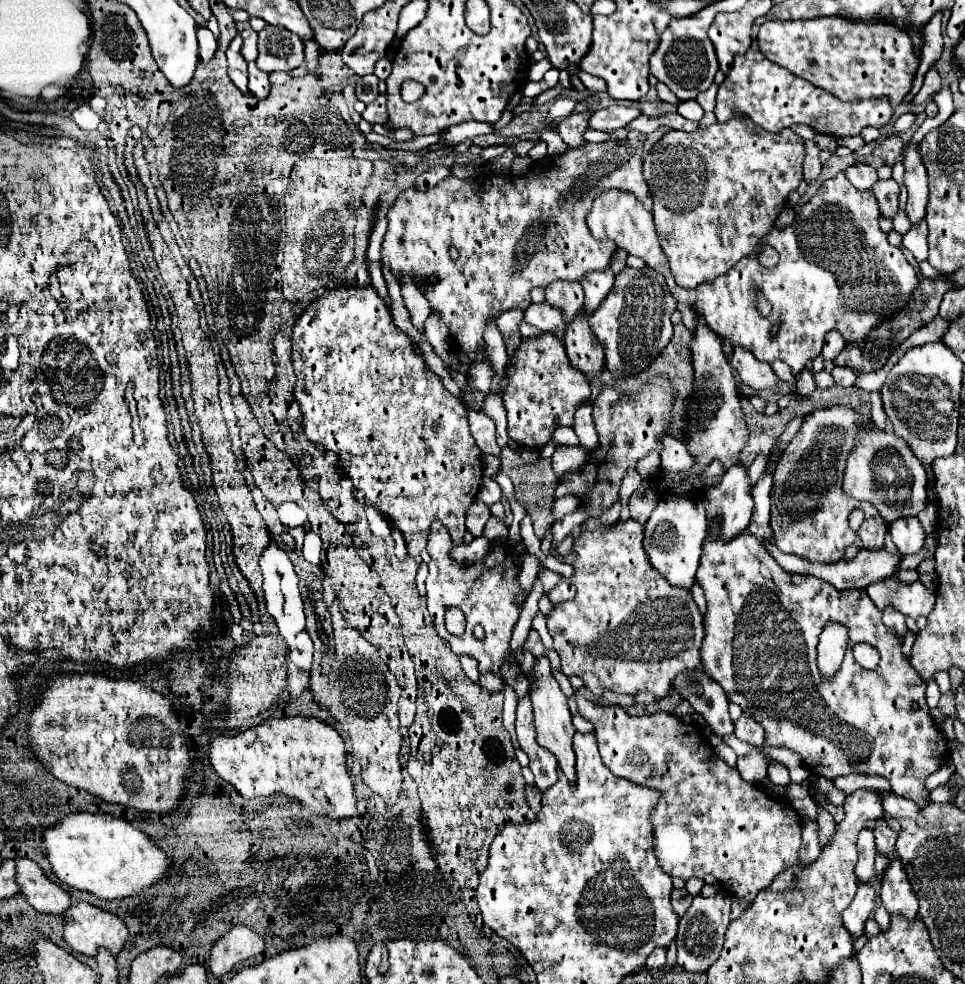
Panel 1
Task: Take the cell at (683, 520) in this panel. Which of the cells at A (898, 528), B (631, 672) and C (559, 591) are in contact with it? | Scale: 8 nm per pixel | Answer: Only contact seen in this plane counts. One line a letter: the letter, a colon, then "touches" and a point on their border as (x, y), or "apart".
A: apart
B: touches (656, 568)
C: apart

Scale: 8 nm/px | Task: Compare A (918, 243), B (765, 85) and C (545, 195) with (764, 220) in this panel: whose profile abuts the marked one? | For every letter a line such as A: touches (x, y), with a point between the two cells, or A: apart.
A: apart
B: touches (754, 124)
C: touches (643, 175)

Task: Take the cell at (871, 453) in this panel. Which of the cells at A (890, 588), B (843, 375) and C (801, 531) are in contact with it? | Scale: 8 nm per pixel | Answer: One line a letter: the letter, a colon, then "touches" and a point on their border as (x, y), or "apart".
A: apart
B: apart
C: touches (845, 463)

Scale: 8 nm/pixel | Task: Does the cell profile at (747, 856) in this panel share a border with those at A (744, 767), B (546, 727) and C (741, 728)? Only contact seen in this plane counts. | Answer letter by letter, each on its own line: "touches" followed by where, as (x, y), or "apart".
A: touches (744, 778)
B: touches (558, 685)
C: apart

